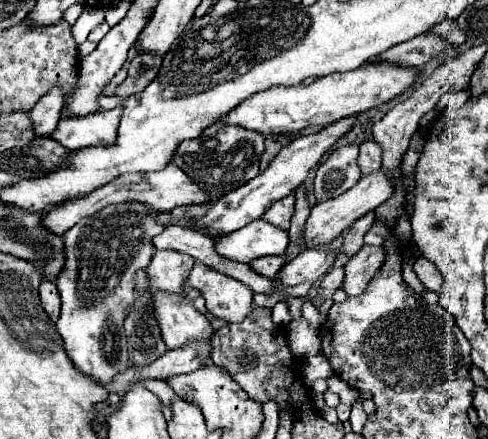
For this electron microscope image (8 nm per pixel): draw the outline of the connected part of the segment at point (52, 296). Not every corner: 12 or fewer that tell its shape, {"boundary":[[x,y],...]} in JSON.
{"boundary":[[54,282],[40,284],[40,300],[50,320],[60,316],[60,294]]}

